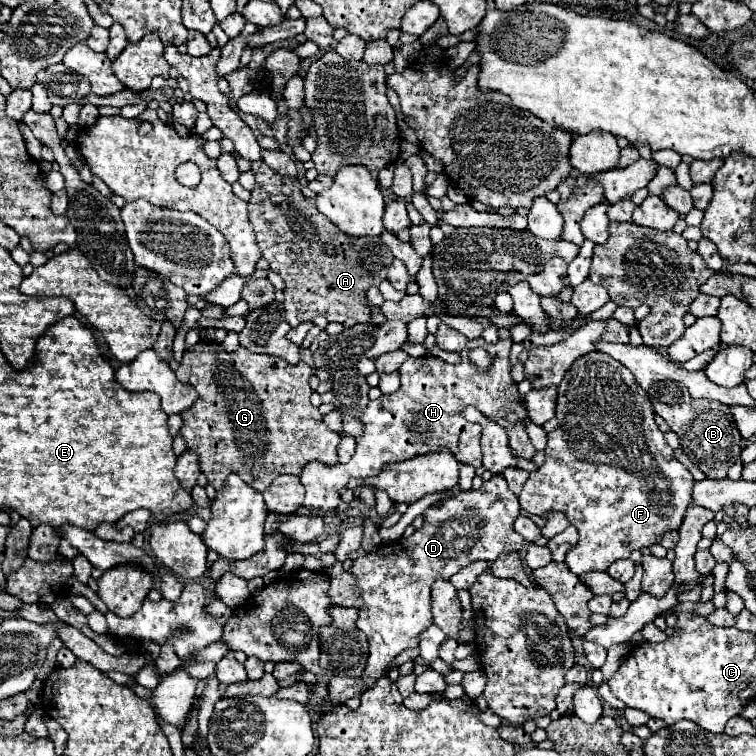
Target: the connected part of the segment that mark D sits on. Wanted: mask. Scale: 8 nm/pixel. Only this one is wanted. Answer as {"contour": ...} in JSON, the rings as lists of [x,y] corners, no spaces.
{"contour":[[[494,475],[490,479],[490,489],[482,487],[478,493],[490,499],[498,497],[506,503],[488,505],[490,511],[482,513],[474,507],[466,507],[460,497],[448,499],[442,507],[426,509],[424,527],[418,529],[408,539],[398,539],[394,543],[382,545],[364,557],[358,557],[350,573],[356,577],[356,589],[362,595],[362,607],[358,609],[356,627],[366,633],[370,655],[364,671],[364,685],[374,687],[388,667],[388,663],[404,649],[418,647],[418,639],[426,627],[432,625],[430,613],[430,587],[436,579],[450,579],[462,567],[482,559],[494,561],[502,553],[520,551],[524,545],[522,535],[518,535],[512,525],[520,515],[520,505],[516,495],[508,489],[506,479]]]}

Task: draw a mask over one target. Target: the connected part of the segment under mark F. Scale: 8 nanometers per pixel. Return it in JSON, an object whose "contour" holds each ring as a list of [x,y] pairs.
{"contour":[[[592,351],[592,355],[582,355],[582,359],[578,359],[576,363],[572,363],[570,371],[566,371],[562,383],[558,385],[558,399],[564,399],[564,423],[558,425],[552,433],[548,433],[548,447],[546,447],[546,463],[530,473],[526,485],[522,487],[522,493],[520,493],[520,505],[532,513],[532,515],[538,515],[542,519],[546,519],[550,513],[554,511],[560,511],[566,515],[566,519],[578,529],[578,543],[576,547],[572,547],[566,555],[566,565],[570,567],[572,573],[576,575],[582,575],[586,571],[606,571],[614,561],[618,559],[628,559],[632,551],[636,549],[642,549],[642,547],[652,547],[658,543],[658,539],[670,531],[678,531],[678,527],[682,525],[682,519],[684,519],[684,511],[688,507],[688,503],[692,501],[692,487],[694,487],[694,479],[690,475],[690,471],[678,463],[674,459],[674,451],[672,447],[666,443],[662,431],[658,429],[656,421],[654,421],[654,407],[646,395],[646,391],[642,391],[642,387],[638,387],[634,375],[618,361],[610,359],[606,353],[600,353],[600,351]]]}

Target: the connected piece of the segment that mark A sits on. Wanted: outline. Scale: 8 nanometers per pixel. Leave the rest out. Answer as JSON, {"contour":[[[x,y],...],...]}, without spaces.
{"contour":[[[255,161],[252,163],[252,173],[256,175],[256,185],[254,185],[254,189],[252,189],[252,199],[248,201],[248,211],[250,211],[250,223],[252,223],[252,227],[254,227],[254,233],[256,233],[256,241],[258,241],[258,247],[260,247],[260,251],[262,251],[262,257],[270,263],[270,271],[274,271],[274,273],[278,273],[282,279],[284,279],[284,283],[286,283],[286,291],[284,291],[284,295],[286,295],[286,299],[284,299],[284,311],[286,311],[286,321],[292,325],[292,327],[298,327],[300,323],[304,323],[304,321],[312,321],[314,317],[318,317],[318,315],[324,315],[328,321],[336,321],[336,323],[344,323],[346,319],[354,319],[356,323],[368,323],[370,321],[370,309],[368,309],[368,301],[366,301],[366,291],[368,291],[368,287],[372,287],[372,285],[380,285],[380,281],[384,281],[386,279],[386,273],[388,273],[388,267],[390,267],[390,263],[392,263],[392,259],[394,259],[394,255],[390,253],[390,249],[382,243],[382,239],[380,237],[348,237],[348,235],[344,235],[334,223],[330,223],[318,209],[316,209],[316,203],[314,203],[314,199],[306,199],[304,195],[302,195],[302,191],[300,191],[300,181],[298,181],[298,177],[280,177],[276,171],[272,171],[264,161]]]}

